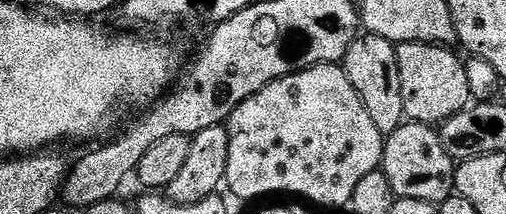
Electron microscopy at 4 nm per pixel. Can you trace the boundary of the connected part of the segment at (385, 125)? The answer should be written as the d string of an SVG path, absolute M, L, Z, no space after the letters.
M362 33L347 48L343 65L351 84L355 84L355 92L359 92L359 100L367 104L367 112L379 132L388 136L406 121L403 108L403 84L399 80L399 60L397 46L384 39L383 36Z

